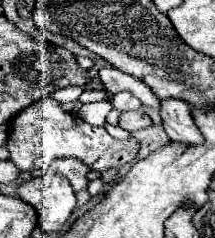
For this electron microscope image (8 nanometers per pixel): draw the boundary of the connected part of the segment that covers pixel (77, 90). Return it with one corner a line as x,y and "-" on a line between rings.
68,87
68,89
60,89
60,91
54,91
52,93
52,99
56,99
56,101
60,101
60,103
66,103
66,101
74,101
74,99
78,99
78,95
82,93
84,89
82,87

